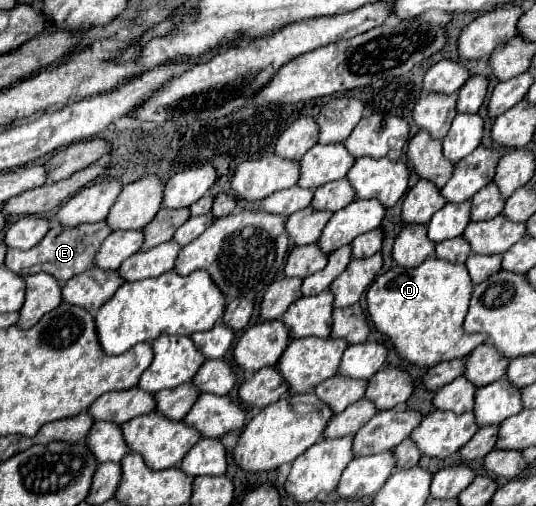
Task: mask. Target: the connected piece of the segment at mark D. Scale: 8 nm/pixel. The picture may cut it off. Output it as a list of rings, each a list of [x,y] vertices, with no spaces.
[[[432,257],[412,269],[392,267],[378,275],[366,293],[368,315],[402,359],[428,369],[442,361],[468,357],[488,339],[484,333],[466,333],[462,327],[472,289],[466,265]]]

